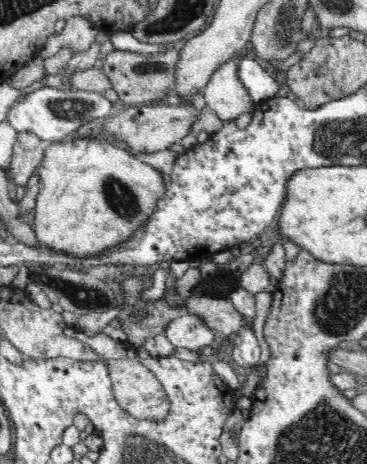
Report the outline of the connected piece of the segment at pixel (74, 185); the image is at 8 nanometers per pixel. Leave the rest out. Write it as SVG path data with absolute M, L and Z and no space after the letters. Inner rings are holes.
M97 134L91 138L71 138L63 144L47 146L45 158L39 168L39 196L37 196L37 216L35 216L35 236L41 246L53 248L57 252L71 254L75 258L93 258L107 248L119 246L143 228L159 200L167 192L165 176L153 166L141 162L133 152L115 146L113 142L101 140Z

